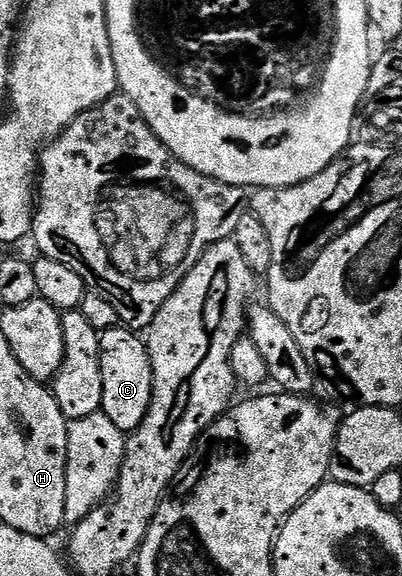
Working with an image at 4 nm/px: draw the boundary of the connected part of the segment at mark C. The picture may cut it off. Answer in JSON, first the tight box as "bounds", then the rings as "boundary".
{"bounds":[100,326,152,434],"boundary":[[[127,326],[103,329],[100,332],[102,362],[102,411],[120,432],[131,434],[146,418],[152,401],[152,363],[148,345]]]}

